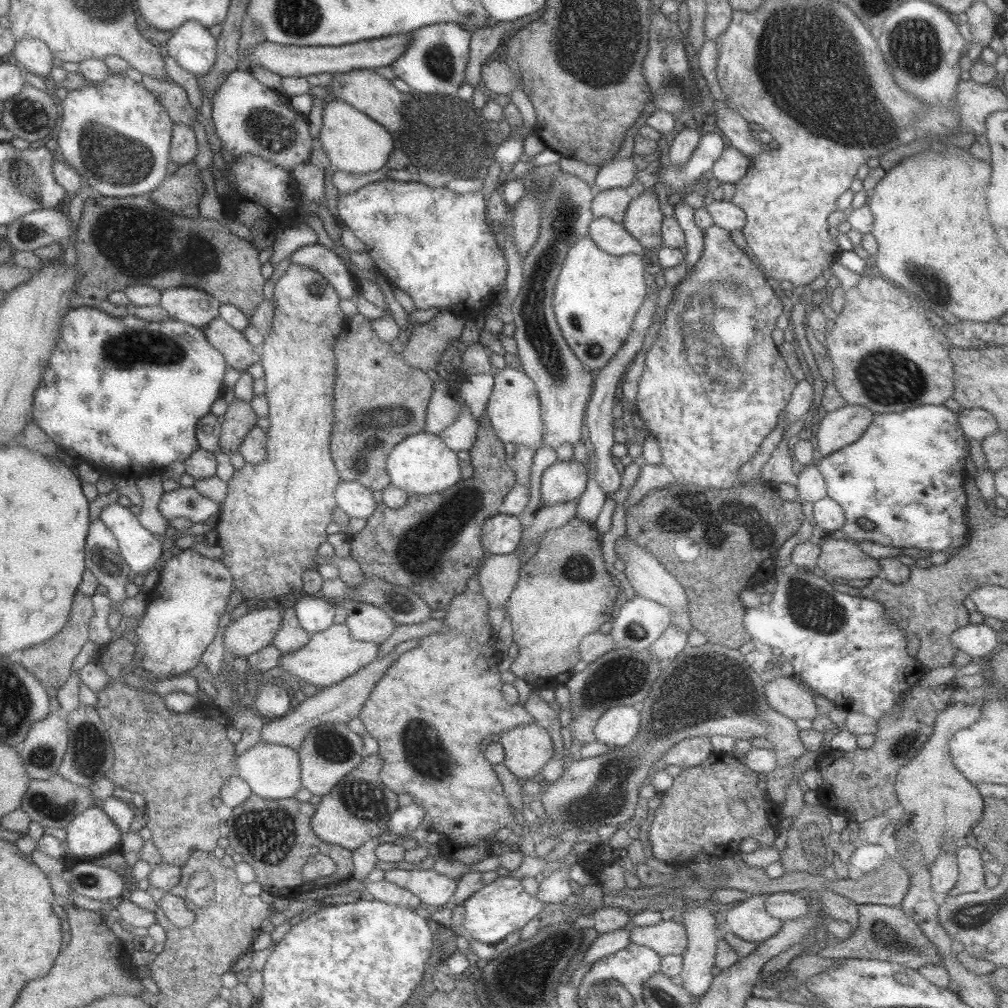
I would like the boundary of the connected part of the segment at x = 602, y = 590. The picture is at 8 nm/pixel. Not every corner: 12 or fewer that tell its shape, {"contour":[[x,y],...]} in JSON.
{"contour":[[595,523],[548,530],[503,608],[533,687],[565,685],[620,595]]}

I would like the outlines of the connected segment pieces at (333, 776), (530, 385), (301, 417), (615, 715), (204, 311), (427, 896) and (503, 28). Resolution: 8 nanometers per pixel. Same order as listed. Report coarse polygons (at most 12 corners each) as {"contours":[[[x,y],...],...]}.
{"contours":[[[345,722],[308,731],[302,786],[323,797],[367,756]],[[494,373],[485,412],[503,442],[540,448],[544,423],[534,381]],[[320,272],[275,283],[264,463],[215,525],[244,598],[303,588],[337,508],[336,356]],[[632,706],[608,708],[594,728],[609,747],[630,744],[640,730]],[[194,288],[161,291],[170,318],[203,329],[221,302]],[[434,869],[385,872],[422,903],[450,906],[458,880]],[[512,21],[471,30],[467,83],[476,88],[483,66],[514,28]]]}

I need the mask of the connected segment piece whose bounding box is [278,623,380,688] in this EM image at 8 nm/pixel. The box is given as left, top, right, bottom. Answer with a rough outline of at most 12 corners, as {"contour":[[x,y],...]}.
{"contour":[[346,623],[284,652],[289,681],[339,684],[378,658],[380,645],[352,637]]}

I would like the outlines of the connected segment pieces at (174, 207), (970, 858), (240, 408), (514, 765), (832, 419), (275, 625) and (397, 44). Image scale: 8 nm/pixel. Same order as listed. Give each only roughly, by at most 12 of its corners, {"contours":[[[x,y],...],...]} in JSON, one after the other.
{"contours":[[[196,163],[179,165],[148,196],[168,212],[199,217]],[[965,843],[955,849],[959,875],[949,898],[985,886],[980,851]],[[249,401],[228,403],[220,452],[238,452],[258,416]],[[545,725],[500,734],[503,763],[521,782],[538,779],[555,756]],[[846,405],[824,412],[811,429],[824,456],[854,444],[874,411]],[[255,610],[230,623],[224,650],[248,658],[272,644],[285,612]],[[410,33],[342,46],[264,41],[249,67],[284,77],[392,65]]]}

